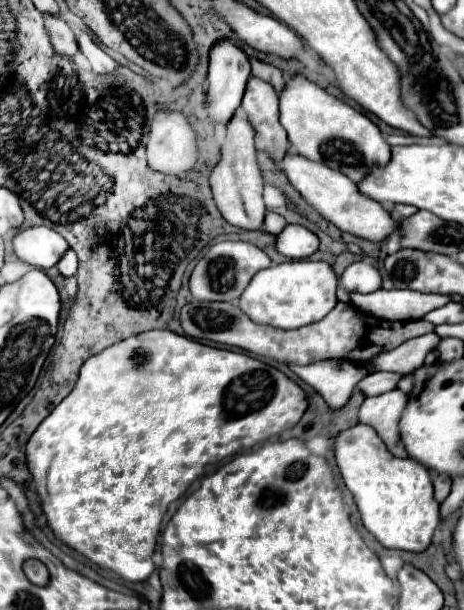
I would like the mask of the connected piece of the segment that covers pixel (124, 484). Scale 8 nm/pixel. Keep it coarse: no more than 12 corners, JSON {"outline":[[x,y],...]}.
{"outline":[[145,331],[27,443],[51,529],[127,581],[207,463],[307,393]]}

